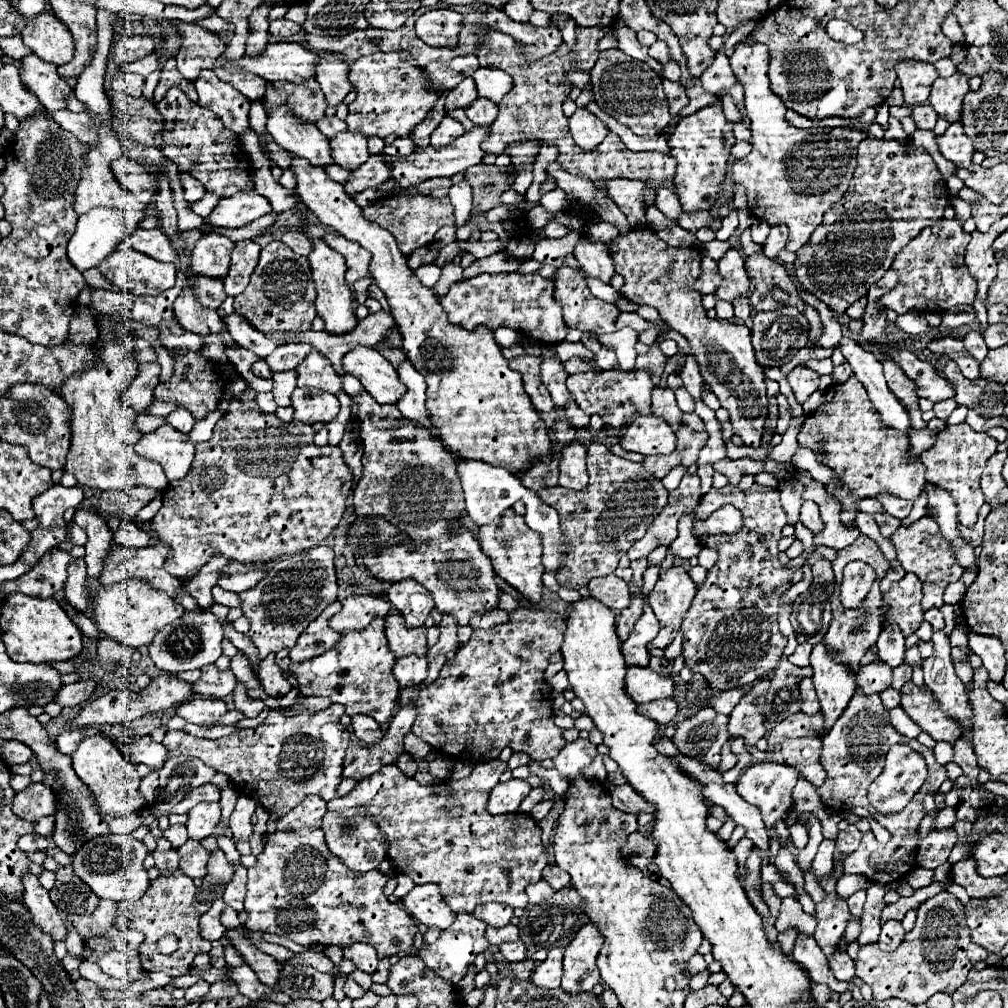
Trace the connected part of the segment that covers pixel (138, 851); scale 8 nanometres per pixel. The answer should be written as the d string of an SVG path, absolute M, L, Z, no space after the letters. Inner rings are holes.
M126 834L98 836L98 840L88 840L74 852L72 868L80 880L84 880L98 898L108 898L114 902L134 902L144 896L150 880L146 868L142 866L146 858L146 846Z

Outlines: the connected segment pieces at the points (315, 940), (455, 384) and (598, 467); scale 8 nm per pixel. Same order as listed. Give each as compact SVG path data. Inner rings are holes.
M304 798L296 808L292 808L286 816L278 820L278 828L266 838L264 850L262 854L258 854L256 866L248 868L248 894L244 900L248 912L246 928L278 934L302 946L336 944L344 948L354 942L366 942L378 950L380 958L406 952L412 946L418 928L400 904L394 904L384 896L382 890L390 876L382 874L380 870L370 870L366 874L354 872L346 868L340 858L328 852L324 832L320 828L324 814L326 802L322 798Z
M298 156L292 160L292 170L298 178L296 194L316 218L372 254L370 274L388 298L390 312L402 334L402 350L406 358L428 384L426 408L434 426L440 428L444 448L460 458L502 466L512 474L524 472L538 458L548 460L552 456L552 442L546 422L526 396L522 376L514 372L502 356L492 330L466 330L458 324L450 324L434 292L424 288L414 270L408 268L396 238L378 224L364 220L362 208L344 192L342 184L330 180L322 168L316 168Z
M590 444L590 482L584 490L566 490L562 486L554 486L538 492L546 504L558 510L564 538L570 544L564 568L556 574L560 586L580 590L596 576L612 574L620 556L624 556L628 548L646 534L646 528L668 502L668 490L658 478L644 478L644 472L646 470L642 464L610 454L604 444Z

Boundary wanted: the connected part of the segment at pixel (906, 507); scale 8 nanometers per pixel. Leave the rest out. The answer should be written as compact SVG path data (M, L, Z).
M882 492L882 496L876 496L876 500L884 506L884 510L888 512L888 514L892 514L892 516L896 516L896 518L906 518L908 514L910 514L910 510L912 510L912 502L910 500L902 500L902 498L894 498L894 496L890 496L888 492Z

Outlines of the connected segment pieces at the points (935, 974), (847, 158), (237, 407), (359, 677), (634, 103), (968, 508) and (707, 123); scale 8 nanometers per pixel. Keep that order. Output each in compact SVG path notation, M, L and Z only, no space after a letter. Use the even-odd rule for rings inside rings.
M946 890L918 908L914 930L906 932L902 944L894 952L882 952L878 944L860 946L856 956L856 974L874 990L874 1000L902 998L912 1004L922 1004L936 992L952 994L966 980L966 972L972 968L966 956L968 944L970 930L964 906Z
M750 34L736 44L730 64L736 80L744 86L744 106L752 130L752 152L746 158L732 162L730 178L734 186L746 190L748 210L754 218L764 220L770 226L788 226L790 242L786 244L786 250L796 252L808 242L830 204L846 194L856 168L856 146L866 138L866 132L854 128L800 130L792 126L786 120L782 100L770 90L770 54L764 44L752 42Z
M248 388L246 392L232 398L230 410L223 414L214 428L214 438L196 444L198 462L190 468L184 480L172 482L162 492L162 508L150 520L150 534L170 546L170 556L166 558L164 568L178 580L190 580L192 576L196 576L212 556L224 556L238 562L268 566L278 558L292 556L296 552L304 552L318 546L338 526L342 518L342 512L346 508L346 496L352 488L352 470L346 466L340 448L314 446L314 430L310 424L284 424L272 414L262 414L254 402L254 394L256 392ZM272 438L280 438L280 446L274 448Z
M376 618L360 632L344 632L338 646L332 650L306 662L290 664L290 670L300 680L298 688L302 696L328 698L342 704L348 716L366 714L372 716L378 724L386 724L398 708L398 682L392 676L394 662L396 658L390 652L388 640L384 636L384 620Z
M618 48L604 50L600 52L600 58L590 70L590 78L594 88L594 100L606 114L616 116L634 134L644 134L646 138L654 138L664 132L666 124L670 122L670 112L662 90L662 78L646 62L634 60ZM636 114L646 114L646 118Z
M966 422L958 426L946 426L938 432L932 448L922 452L922 462L926 466L926 480L940 484L950 490L956 500L962 502L962 516L966 516L966 526L972 526L978 518L978 510L984 504L984 496L980 490L980 476L986 460L996 452L998 442L988 436L988 432L974 432Z
M722 102L706 106L690 116L684 116L668 138L672 156L678 162L678 172L674 178L676 192L684 212L694 214L698 210L710 210L714 200L720 196L722 180L726 174L726 164L736 138L732 132L732 122L724 116Z

